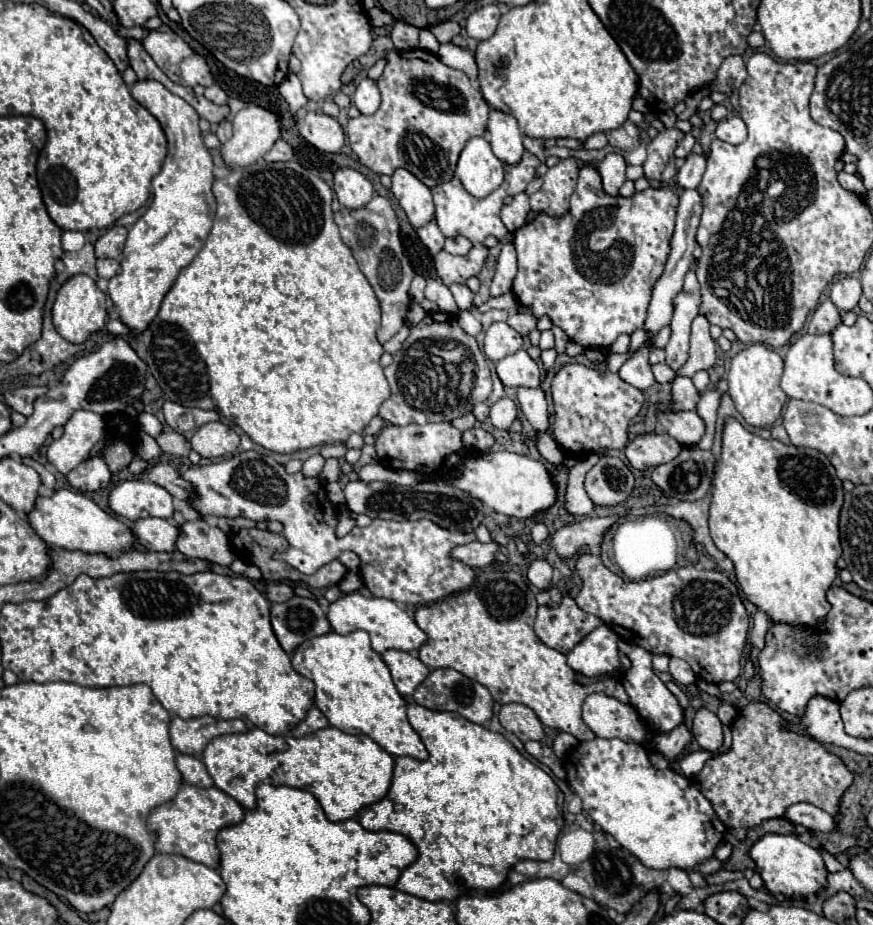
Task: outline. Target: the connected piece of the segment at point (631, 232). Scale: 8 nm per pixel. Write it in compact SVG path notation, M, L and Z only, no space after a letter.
M584 164L576 192L570 198L570 210L562 218L538 214L532 222L514 232L518 274L512 282L512 290L520 306L530 308L536 320L548 316L554 326L562 328L572 342L584 348L610 348L620 334L632 334L644 328L652 286L662 276L666 254L670 254L676 208L678 196L670 188L648 188L636 192L632 198L610 196L602 190L598 170L592 164Z

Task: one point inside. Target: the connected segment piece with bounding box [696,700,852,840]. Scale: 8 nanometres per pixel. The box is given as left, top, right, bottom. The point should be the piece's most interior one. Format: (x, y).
(769, 767)

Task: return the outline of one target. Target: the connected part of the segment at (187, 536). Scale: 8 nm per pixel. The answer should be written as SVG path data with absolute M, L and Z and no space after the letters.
M198 518L196 522L184 522L180 526L176 550L188 558L204 558L220 566L230 566L234 560L230 538L218 526L208 524L204 518Z

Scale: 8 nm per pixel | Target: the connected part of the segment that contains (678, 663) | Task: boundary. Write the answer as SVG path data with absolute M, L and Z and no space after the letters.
M670 658L670 674L672 674L674 682L684 684L684 686L696 682L696 676L690 670L690 666L684 660L680 660L680 658Z

